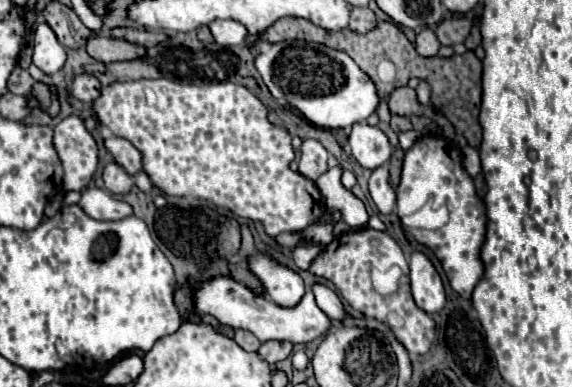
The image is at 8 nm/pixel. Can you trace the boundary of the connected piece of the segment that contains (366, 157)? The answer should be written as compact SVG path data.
M358 122L352 126L348 144L350 144L352 156L358 160L358 164L368 170L374 170L374 168L386 164L392 154L392 146L390 146L386 134L380 128L374 128L366 122Z

